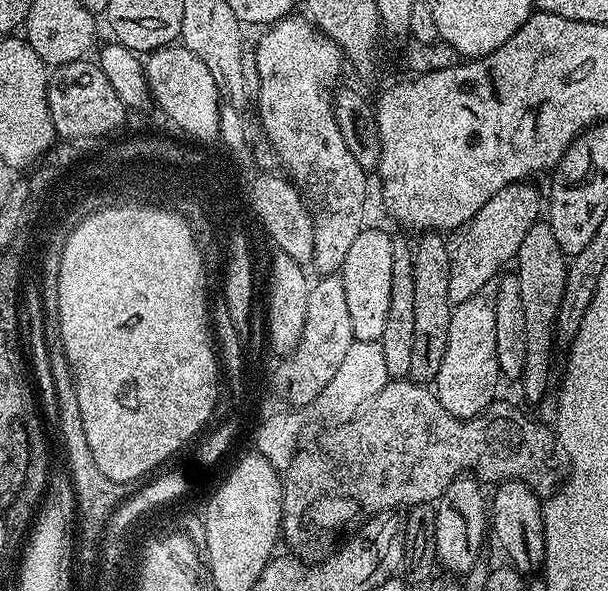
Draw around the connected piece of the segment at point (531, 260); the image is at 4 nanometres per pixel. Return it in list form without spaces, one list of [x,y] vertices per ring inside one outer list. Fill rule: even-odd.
[[[550,223],[535,224],[525,234],[519,253],[513,261],[513,275],[521,286],[521,306],[525,309],[525,370],[521,377],[523,396],[535,404],[547,396],[547,383],[551,380],[551,352],[555,348],[555,319],[565,294],[568,257],[563,255],[557,238],[553,238]]]

